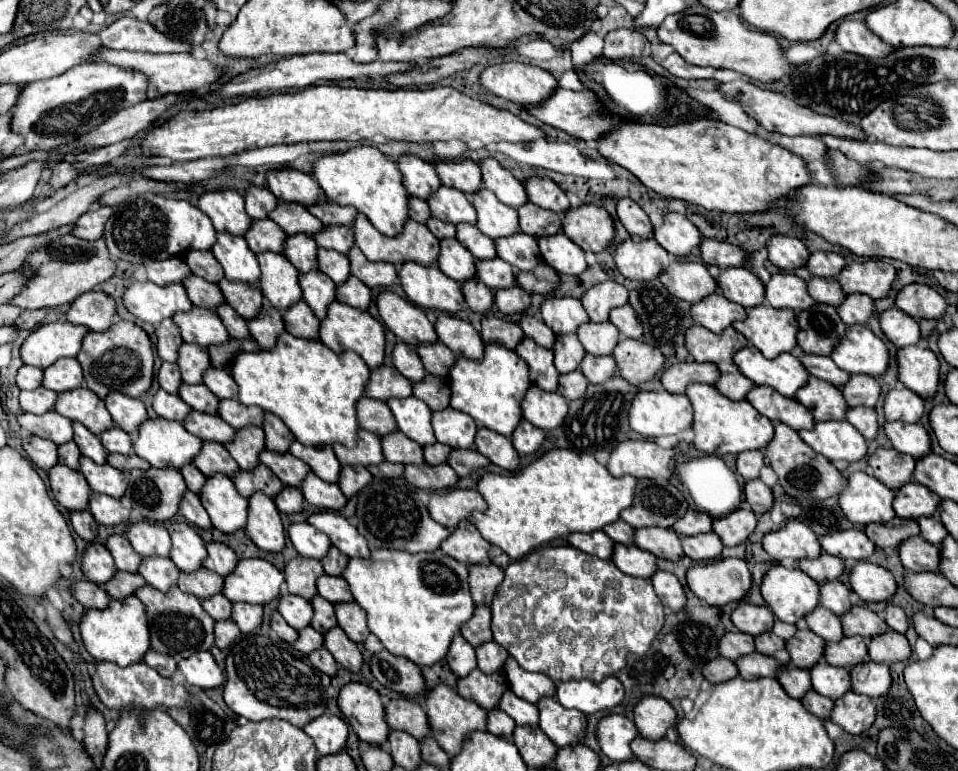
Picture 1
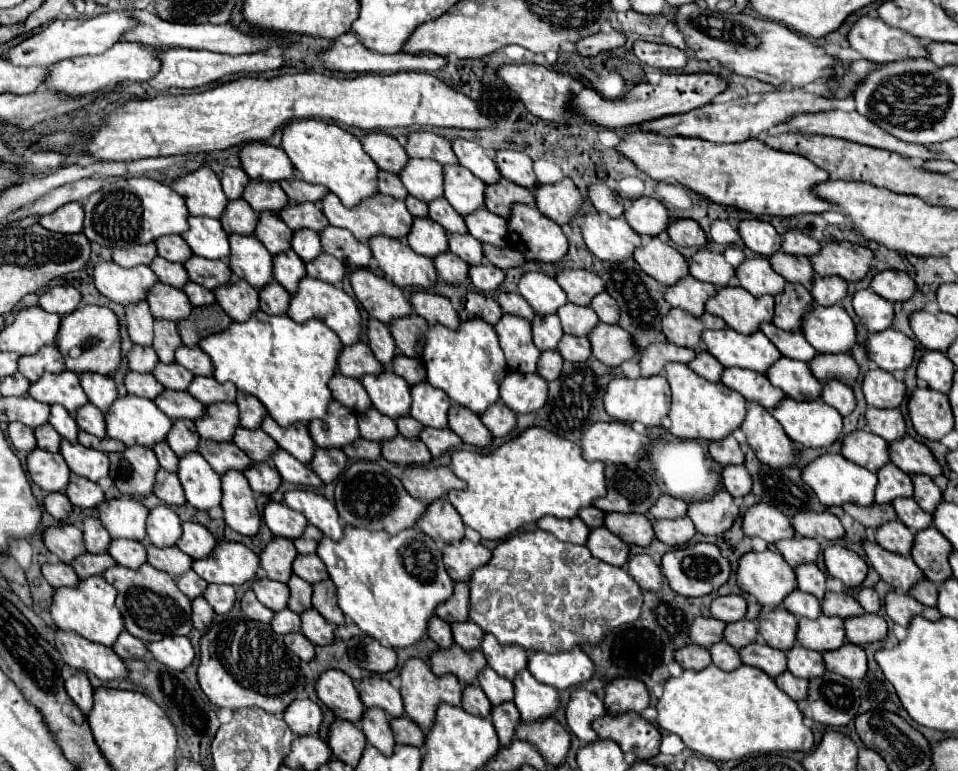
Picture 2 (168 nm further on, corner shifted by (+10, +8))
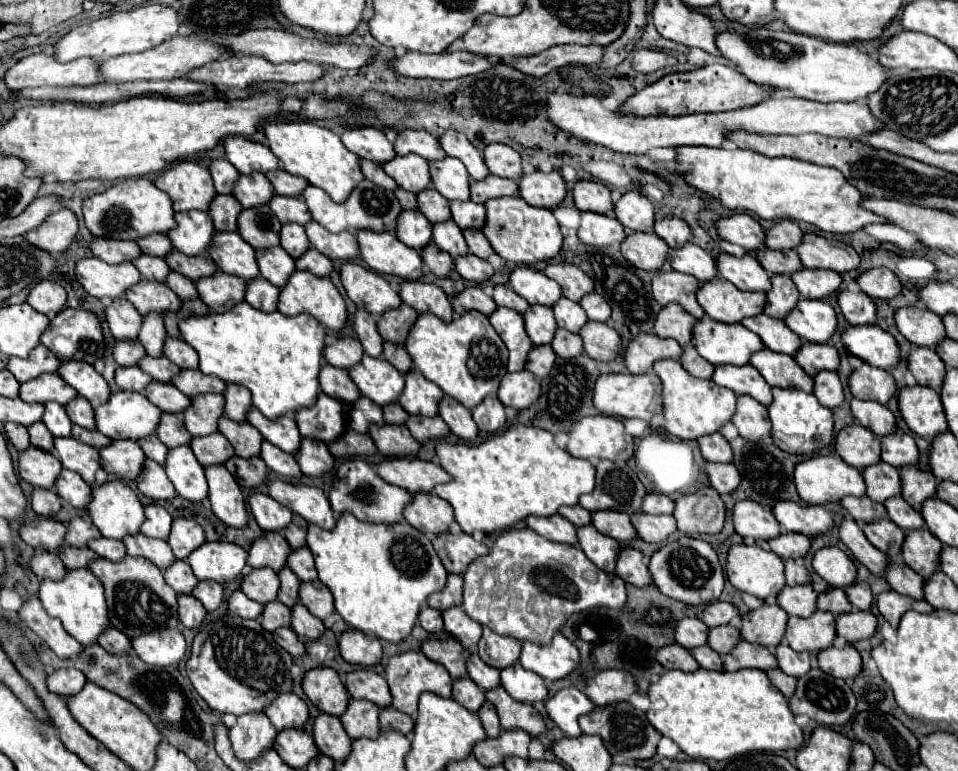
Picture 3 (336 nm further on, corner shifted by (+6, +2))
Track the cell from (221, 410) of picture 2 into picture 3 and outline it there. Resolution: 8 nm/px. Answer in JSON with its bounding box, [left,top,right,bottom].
[183,395,225,437]

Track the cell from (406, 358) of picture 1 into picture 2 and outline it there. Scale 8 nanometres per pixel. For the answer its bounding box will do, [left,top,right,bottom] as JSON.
[367,317,397,367]

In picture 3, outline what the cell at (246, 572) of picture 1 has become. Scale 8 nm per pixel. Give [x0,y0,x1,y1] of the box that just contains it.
[189,541,247,583]

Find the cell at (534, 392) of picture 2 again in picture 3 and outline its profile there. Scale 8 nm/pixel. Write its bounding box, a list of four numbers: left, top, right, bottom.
[499,371,541,409]

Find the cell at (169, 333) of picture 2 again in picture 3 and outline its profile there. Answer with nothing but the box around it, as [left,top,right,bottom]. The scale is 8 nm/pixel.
[139,313,167,357]

